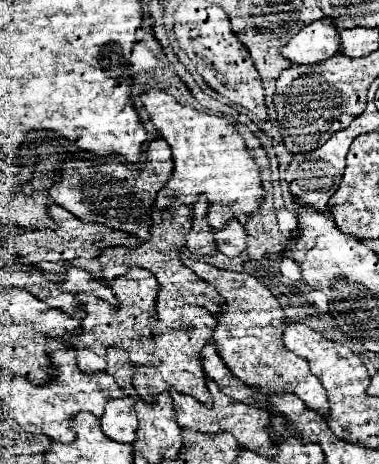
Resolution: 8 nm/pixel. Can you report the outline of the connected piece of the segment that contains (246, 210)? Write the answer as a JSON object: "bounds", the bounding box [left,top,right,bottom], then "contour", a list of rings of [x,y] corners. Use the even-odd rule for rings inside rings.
{"bounds":[141,88,267,230],"contour":[[[153,88],[147,90],[141,100],[149,112],[151,122],[171,146],[175,160],[173,178],[157,194],[157,206],[171,206],[175,200],[183,204],[195,204],[197,196],[205,194],[211,198],[211,204],[219,204],[211,208],[207,216],[213,230],[225,228],[225,224],[231,220],[243,222],[247,216],[259,212],[267,194],[261,184],[261,172],[255,160],[249,156],[247,146],[231,120],[181,106],[173,96]]]}

